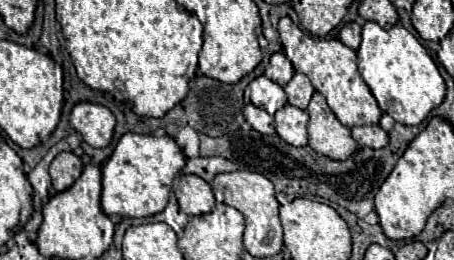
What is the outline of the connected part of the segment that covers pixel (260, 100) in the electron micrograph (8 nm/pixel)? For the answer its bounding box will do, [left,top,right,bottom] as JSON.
[247,76,287,114]

